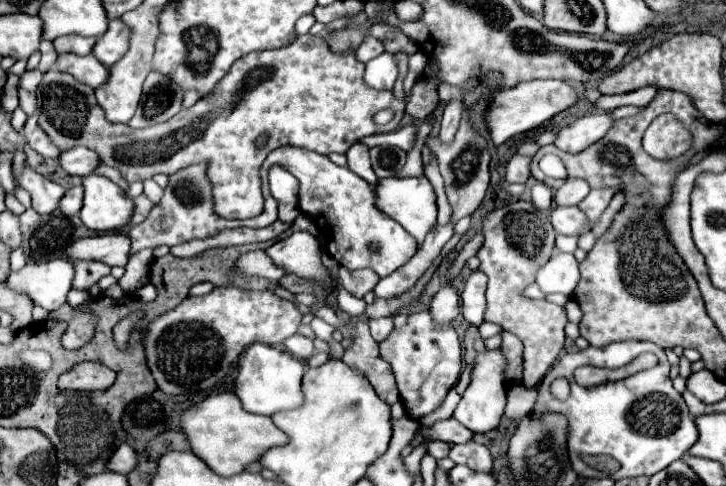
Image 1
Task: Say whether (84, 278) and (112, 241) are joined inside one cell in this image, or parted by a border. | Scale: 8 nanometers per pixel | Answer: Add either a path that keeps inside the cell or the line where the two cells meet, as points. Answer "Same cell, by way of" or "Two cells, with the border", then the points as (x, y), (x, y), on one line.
Two cells, with the border (71, 260), (96, 260), (105, 263), (107, 264), (107, 266), (111, 267)

